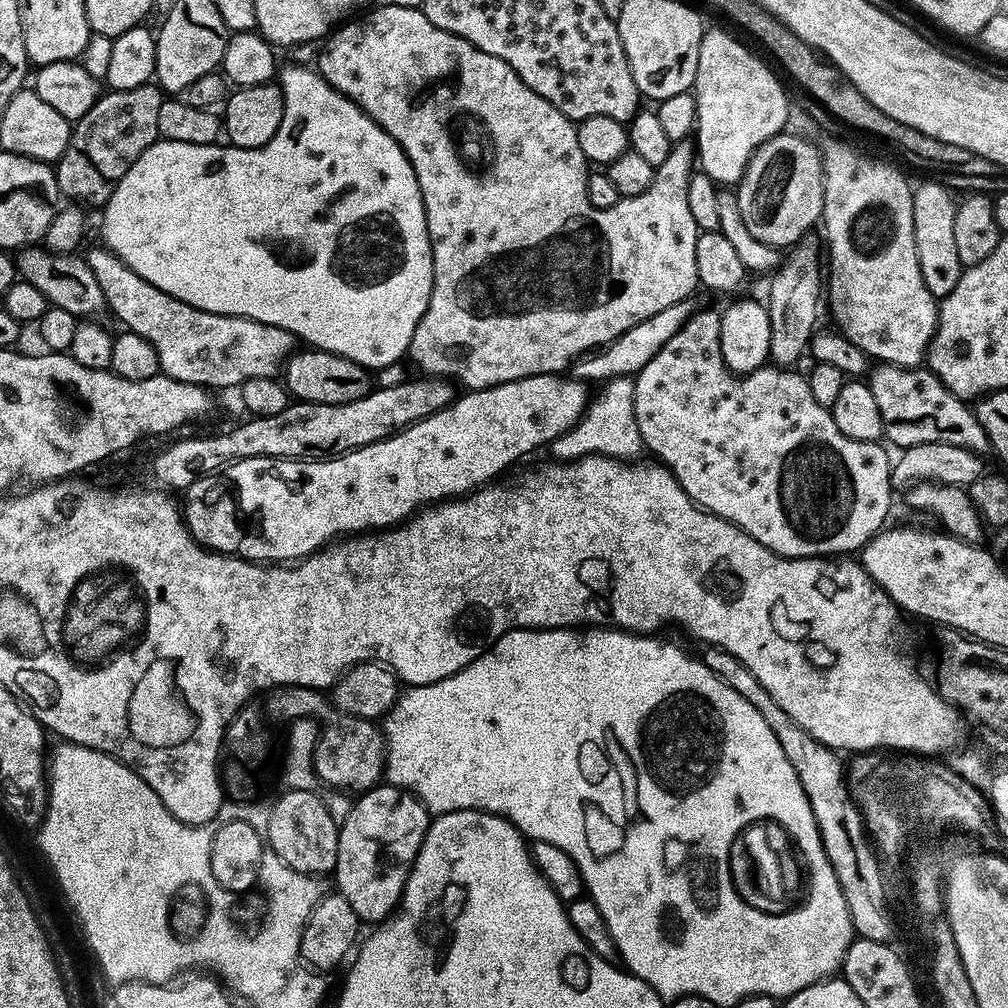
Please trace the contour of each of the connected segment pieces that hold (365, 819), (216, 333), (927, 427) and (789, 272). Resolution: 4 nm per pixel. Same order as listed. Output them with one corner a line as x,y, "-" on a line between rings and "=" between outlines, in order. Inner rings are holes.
387,782
355,797
356,805
339,821
335,891
344,896
361,921
380,922
393,911
408,879
408,870
430,823
423,802
=
103,246
92,248
86,252
86,259
94,278
98,278
98,286
102,286
104,303
107,311
113,312
124,323
129,332
138,334
154,346
158,354
158,362
163,375
174,378
178,382
199,384
209,390
216,388
239,389
242,382
250,378
276,378
288,363
288,357
297,351
298,341
290,330
282,330
282,326
270,326
245,316
223,316
206,310
198,310
162,290
158,290
150,282
146,282
134,270
130,270
111,250
=
880,362
867,373
866,383
870,394
874,394
878,414
882,414
884,436
889,445
897,444
897,449
903,450
919,444
946,442
946,446
962,446
977,454
989,451
988,435
982,430
975,411
927,367
900,368
897,364
=
815,235
803,236
799,242
791,245
790,251
783,257
778,270
771,273
772,285
768,288
768,300
766,307
770,314
770,350
768,359
774,365
788,364
784,366
796,366
800,360
800,355
809,351
809,340
816,332
816,307
822,304
822,244
819,239
815,240

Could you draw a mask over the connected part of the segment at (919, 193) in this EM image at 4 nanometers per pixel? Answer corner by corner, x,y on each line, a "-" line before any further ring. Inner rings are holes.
916,184
912,193
912,205
914,206
914,242
918,246
918,266
922,266
922,279
926,281
926,290
937,298
943,298
958,286
958,278
962,271
962,265
958,258
958,249
954,243
954,214
957,201
940,184

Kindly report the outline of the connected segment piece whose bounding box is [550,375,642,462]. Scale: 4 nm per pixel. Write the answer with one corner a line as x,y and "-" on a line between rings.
627,375
607,381
600,393
591,397
590,403
569,432
552,441
550,451
560,462
581,460
583,456
612,456
615,460
631,461
642,452
638,422
634,418
634,383

